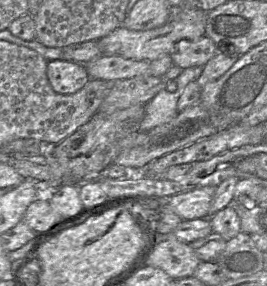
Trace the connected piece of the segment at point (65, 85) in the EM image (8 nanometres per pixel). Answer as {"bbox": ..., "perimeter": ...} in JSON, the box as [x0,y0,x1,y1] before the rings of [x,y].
{"bbox":[47,60,90,94],"perimeter":[[[71,60],[48,61],[47,77],[54,91],[60,94],[73,94],[90,79],[85,65]]]}

